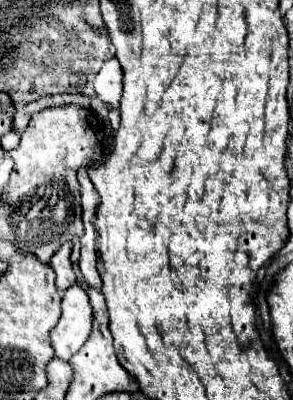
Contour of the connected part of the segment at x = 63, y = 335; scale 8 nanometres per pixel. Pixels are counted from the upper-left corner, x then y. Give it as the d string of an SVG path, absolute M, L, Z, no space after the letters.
M80 284L68 288L62 296L62 318L50 332L56 358L70 360L88 340L92 328L92 306Z

